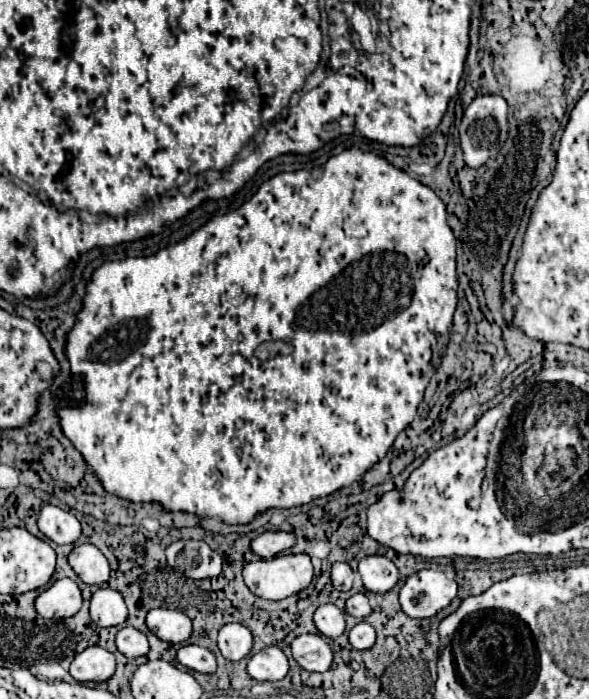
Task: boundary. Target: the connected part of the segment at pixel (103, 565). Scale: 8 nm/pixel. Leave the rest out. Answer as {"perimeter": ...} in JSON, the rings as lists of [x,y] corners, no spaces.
{"perimeter":[[[93,544],[75,546],[69,554],[69,566],[85,584],[105,584],[109,580],[109,564],[99,548]]]}

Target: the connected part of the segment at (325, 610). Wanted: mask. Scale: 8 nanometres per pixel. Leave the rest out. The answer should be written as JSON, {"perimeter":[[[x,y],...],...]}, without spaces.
{"perimeter":[[[321,604],[313,614],[313,622],[319,634],[327,638],[337,638],[345,632],[345,614],[335,604]]]}

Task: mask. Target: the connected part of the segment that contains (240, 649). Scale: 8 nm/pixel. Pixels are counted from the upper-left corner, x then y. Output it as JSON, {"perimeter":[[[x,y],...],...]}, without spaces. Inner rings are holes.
{"perimeter":[[[225,624],[219,630],[217,646],[227,660],[241,660],[251,652],[253,636],[243,624]]]}

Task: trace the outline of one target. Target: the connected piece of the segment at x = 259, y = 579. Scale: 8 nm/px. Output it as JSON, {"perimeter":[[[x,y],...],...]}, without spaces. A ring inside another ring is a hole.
{"perimeter":[[[279,554],[269,560],[255,560],[243,568],[243,580],[247,588],[265,600],[283,600],[305,590],[313,580],[313,564],[307,554]]]}

